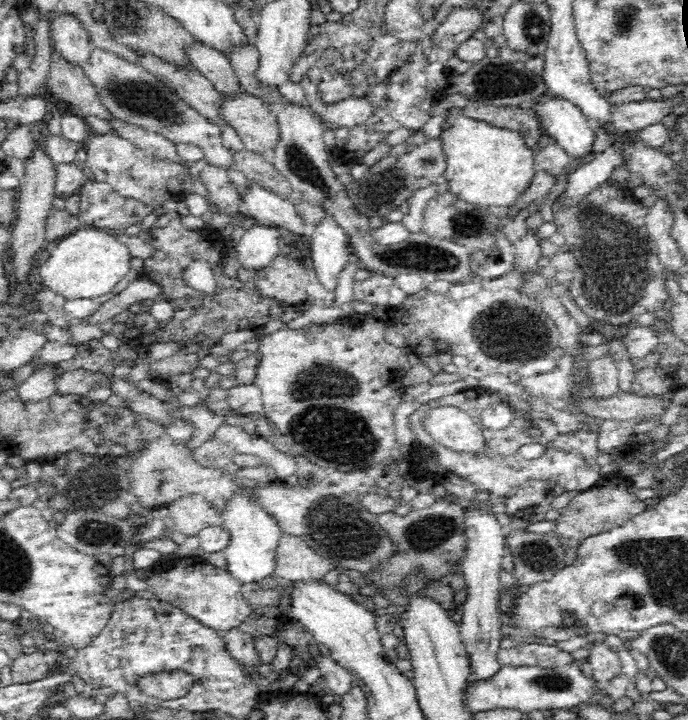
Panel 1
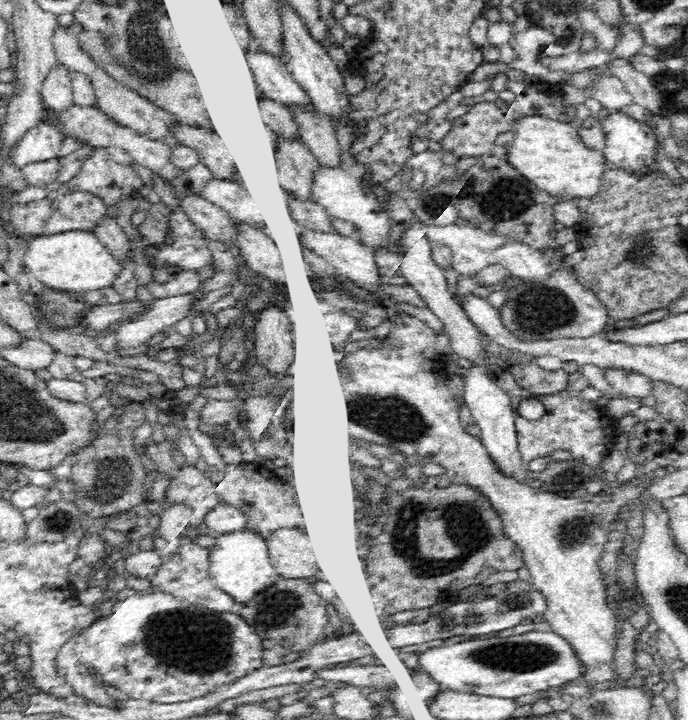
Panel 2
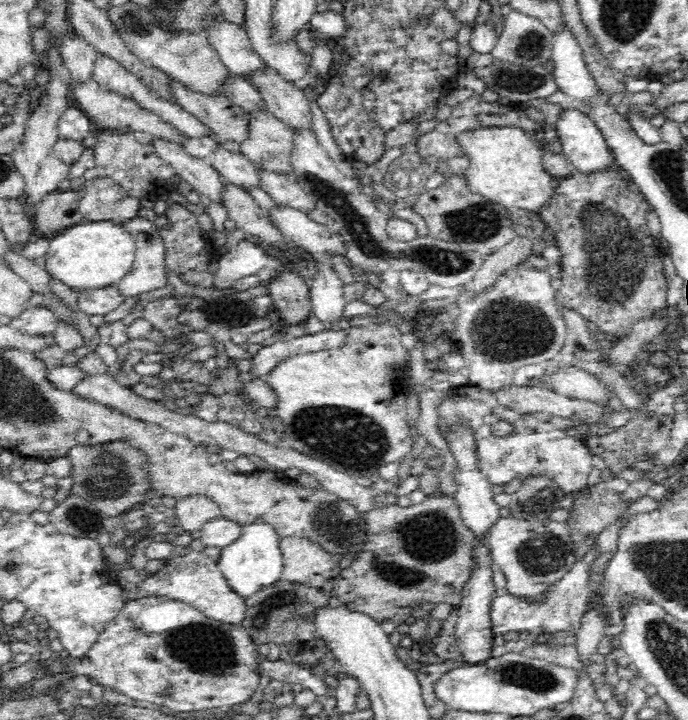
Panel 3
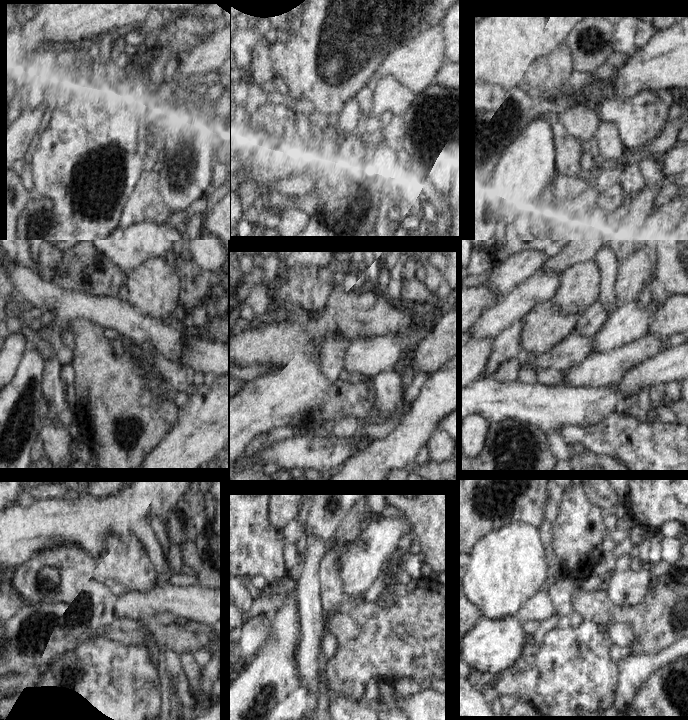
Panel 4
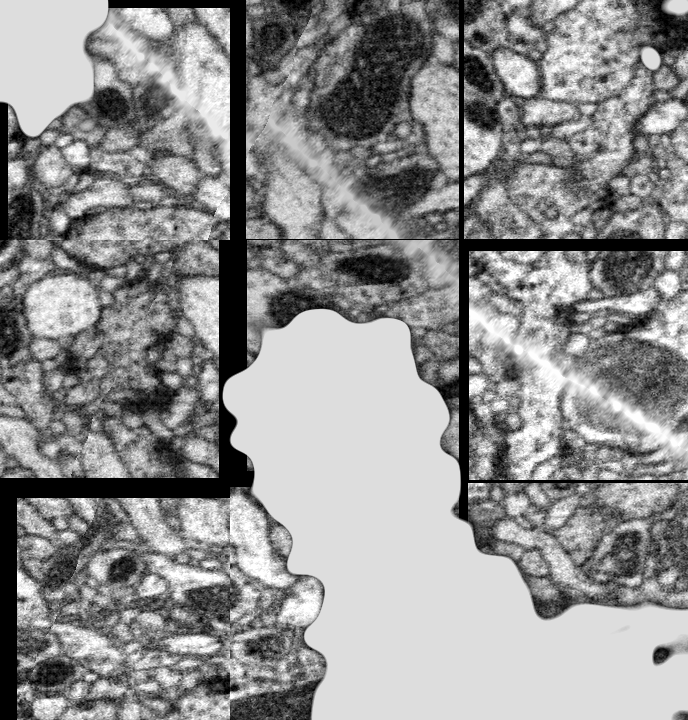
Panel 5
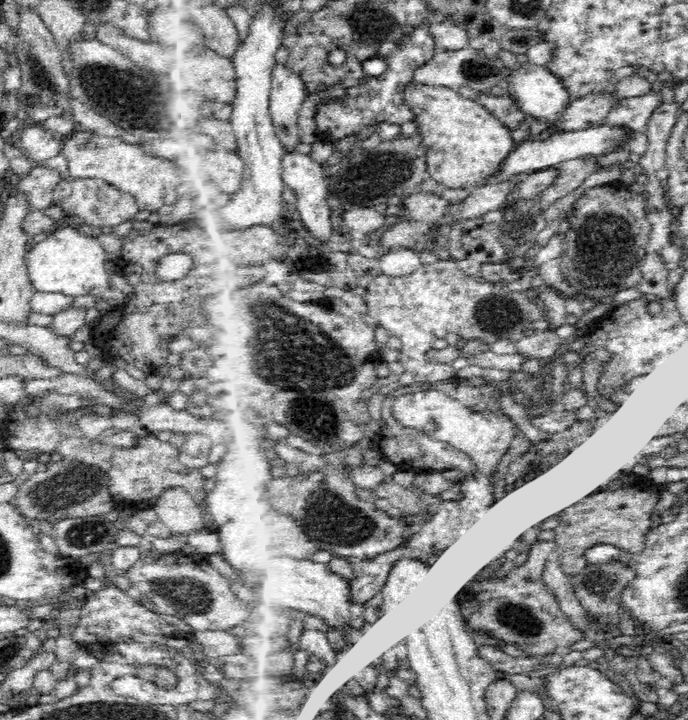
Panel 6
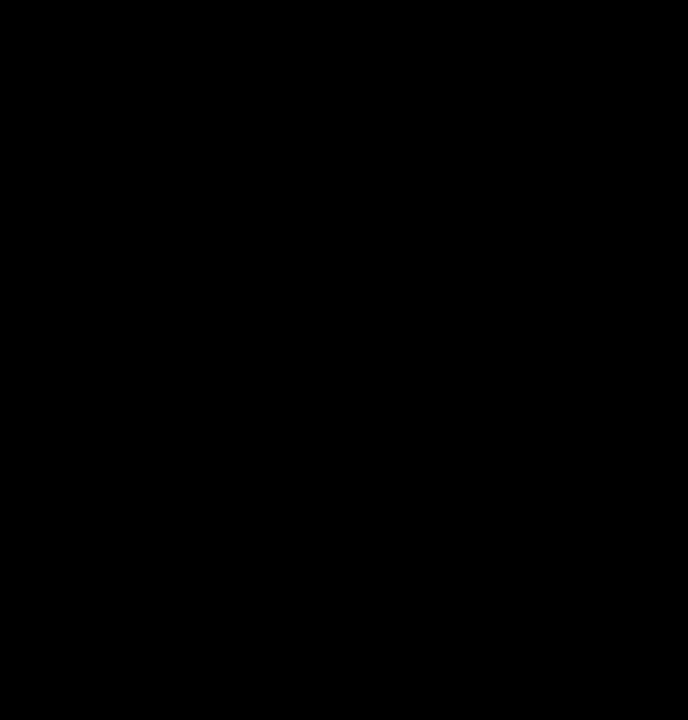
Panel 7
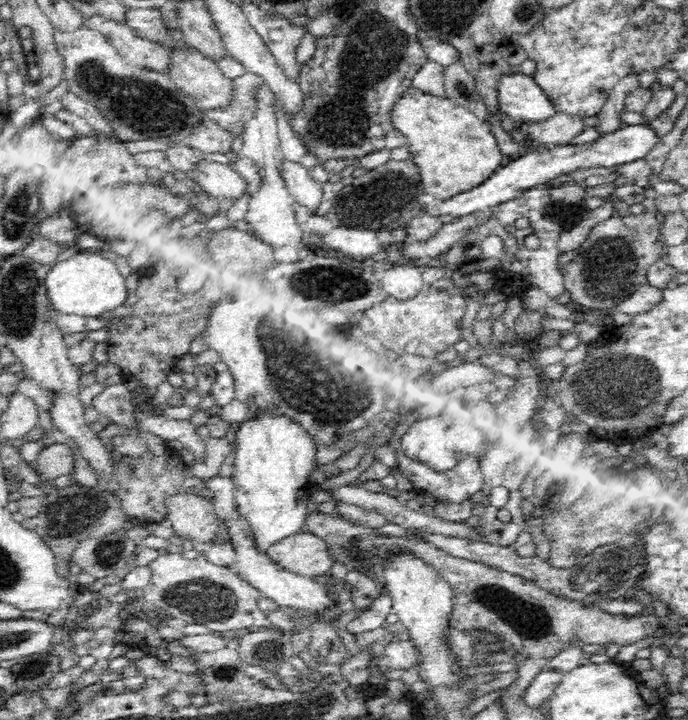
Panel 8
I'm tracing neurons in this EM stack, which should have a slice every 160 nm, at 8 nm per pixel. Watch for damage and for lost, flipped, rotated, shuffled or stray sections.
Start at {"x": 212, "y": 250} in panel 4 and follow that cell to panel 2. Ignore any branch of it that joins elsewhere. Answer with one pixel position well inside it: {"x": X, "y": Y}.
{"x": 222, "y": 520}

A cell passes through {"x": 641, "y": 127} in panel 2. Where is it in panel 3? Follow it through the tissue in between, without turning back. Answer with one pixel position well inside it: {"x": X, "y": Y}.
{"x": 585, "y": 148}

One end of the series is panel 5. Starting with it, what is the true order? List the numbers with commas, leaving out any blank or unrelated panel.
5, 8, 6, 1, 3, 2, 4

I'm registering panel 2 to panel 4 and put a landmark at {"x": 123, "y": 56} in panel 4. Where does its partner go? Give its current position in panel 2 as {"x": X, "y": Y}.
{"x": 28, "y": 642}

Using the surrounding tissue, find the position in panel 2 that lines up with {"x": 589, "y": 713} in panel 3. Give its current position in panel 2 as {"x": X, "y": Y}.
{"x": 623, "y": 694}

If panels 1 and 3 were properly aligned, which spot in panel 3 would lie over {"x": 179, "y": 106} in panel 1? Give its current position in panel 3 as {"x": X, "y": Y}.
{"x": 179, "y": 106}

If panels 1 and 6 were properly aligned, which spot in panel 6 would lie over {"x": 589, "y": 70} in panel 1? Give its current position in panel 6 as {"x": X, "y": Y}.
{"x": 581, "y": 55}

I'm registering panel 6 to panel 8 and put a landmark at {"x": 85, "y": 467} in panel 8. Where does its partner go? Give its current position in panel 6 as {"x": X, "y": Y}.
{"x": 63, "y": 456}

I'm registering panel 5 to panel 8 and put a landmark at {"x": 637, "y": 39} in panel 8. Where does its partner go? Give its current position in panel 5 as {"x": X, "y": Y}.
{"x": 650, "y": 22}

